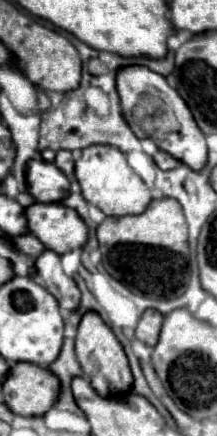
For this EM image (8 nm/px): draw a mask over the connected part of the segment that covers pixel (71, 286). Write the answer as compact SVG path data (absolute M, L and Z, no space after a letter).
M45 250L35 260L35 266L37 266L39 282L57 298L59 306L67 312L75 312L81 302L81 292L79 292L75 280L63 272L59 254Z

